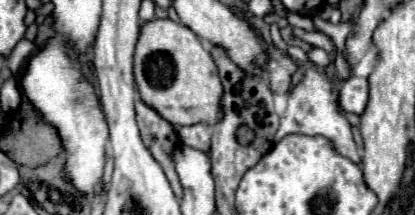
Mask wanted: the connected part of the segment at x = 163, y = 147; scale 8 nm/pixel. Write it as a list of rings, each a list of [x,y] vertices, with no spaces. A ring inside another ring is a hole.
[[[140,99],[136,101],[136,123],[140,127],[140,135],[146,143],[146,147],[152,151],[154,159],[162,165],[162,169],[172,185],[172,191],[176,193],[176,197],[180,197],[180,193],[182,193],[180,181],[176,177],[176,171],[174,171],[174,165],[170,159],[172,149],[178,145],[176,129],[166,119],[162,119],[150,105],[146,105]]]

